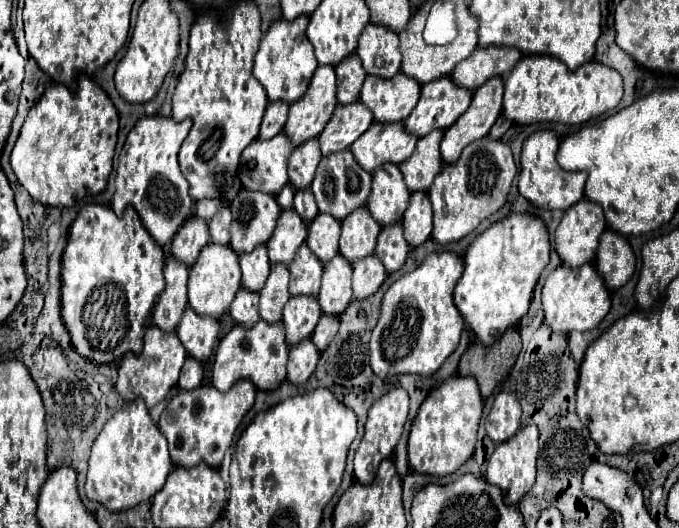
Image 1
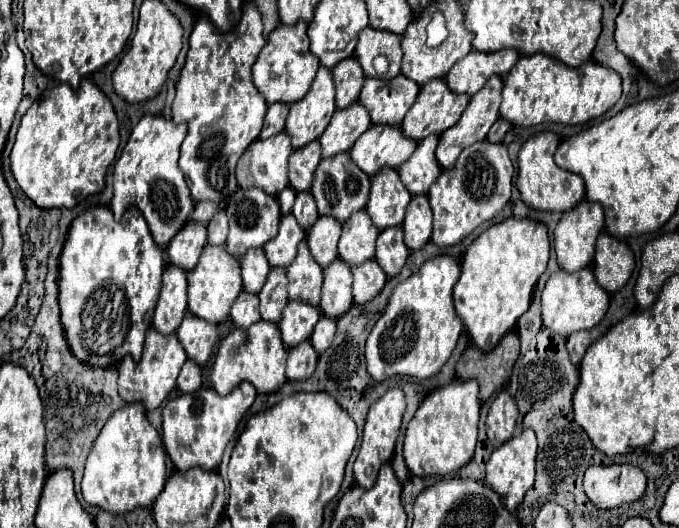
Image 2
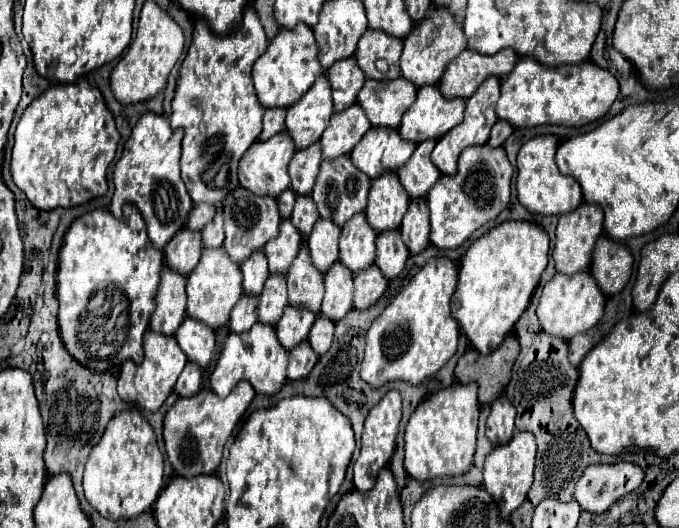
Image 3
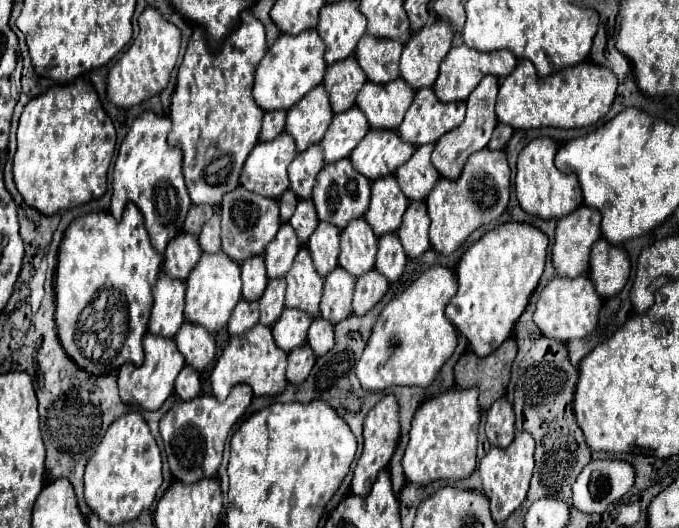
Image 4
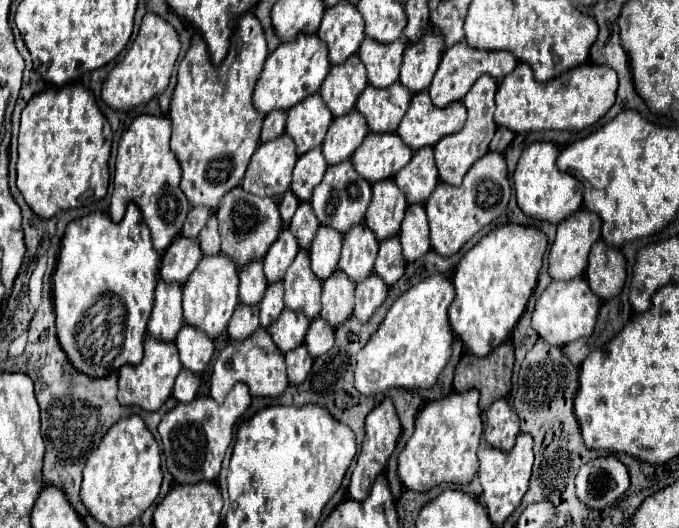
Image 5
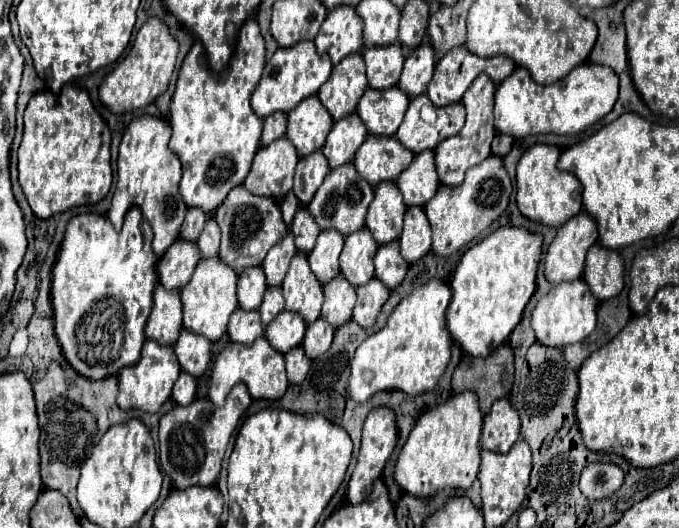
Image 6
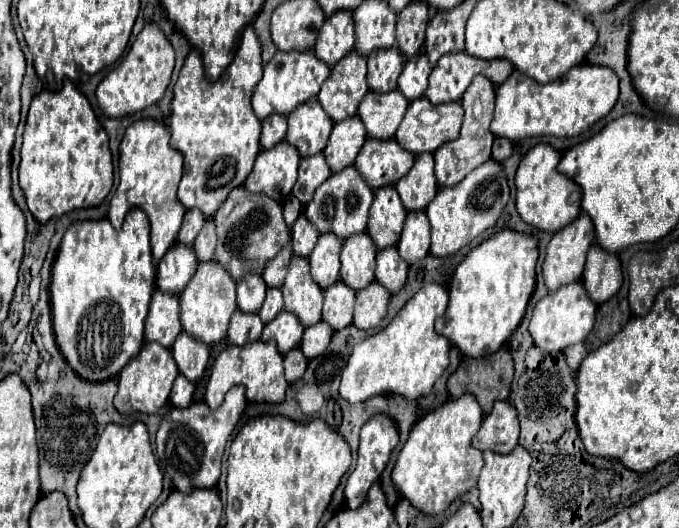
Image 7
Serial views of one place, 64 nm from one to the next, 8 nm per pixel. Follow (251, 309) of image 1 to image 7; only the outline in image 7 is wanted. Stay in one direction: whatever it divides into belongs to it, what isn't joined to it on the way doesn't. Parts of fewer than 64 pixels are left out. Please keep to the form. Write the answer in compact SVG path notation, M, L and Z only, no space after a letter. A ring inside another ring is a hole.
M236 310L230 318L230 328L228 328L228 340L236 346L244 346L248 342L254 342L262 336L262 320L258 314L246 314Z

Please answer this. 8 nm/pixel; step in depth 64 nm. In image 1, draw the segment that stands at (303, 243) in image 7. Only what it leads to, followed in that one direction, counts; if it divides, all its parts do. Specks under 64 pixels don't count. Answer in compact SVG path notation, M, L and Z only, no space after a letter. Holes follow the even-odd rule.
M296 190L294 194L294 210L300 214L300 218L304 222L312 222L314 216L318 214L318 208L316 208L316 202L314 202L314 196L310 190Z

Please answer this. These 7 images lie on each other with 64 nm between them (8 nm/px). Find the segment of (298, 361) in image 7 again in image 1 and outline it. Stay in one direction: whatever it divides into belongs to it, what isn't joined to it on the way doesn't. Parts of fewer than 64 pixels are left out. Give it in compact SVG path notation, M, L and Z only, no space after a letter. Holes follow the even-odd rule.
M310 338L292 346L288 358L288 380L292 384L304 384L314 374L318 360L320 360L320 352Z

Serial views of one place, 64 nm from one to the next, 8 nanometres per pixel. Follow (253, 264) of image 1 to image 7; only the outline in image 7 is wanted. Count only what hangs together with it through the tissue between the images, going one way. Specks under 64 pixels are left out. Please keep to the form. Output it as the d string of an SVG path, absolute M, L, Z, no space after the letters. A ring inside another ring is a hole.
M248 272L244 280L238 280L238 290L236 290L238 308L242 312L258 312L260 304L264 302L264 292L266 292L264 278Z

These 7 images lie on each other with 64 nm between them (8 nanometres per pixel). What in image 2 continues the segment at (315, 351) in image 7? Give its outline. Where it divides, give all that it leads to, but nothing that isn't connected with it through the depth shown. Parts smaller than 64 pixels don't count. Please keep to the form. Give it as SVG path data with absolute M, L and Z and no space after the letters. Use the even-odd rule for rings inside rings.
M320 316L318 324L312 332L312 338L310 338L310 342L318 354L322 354L332 344L332 338L336 334L336 322L338 320L332 320L330 316Z

